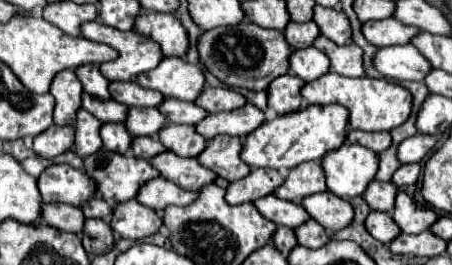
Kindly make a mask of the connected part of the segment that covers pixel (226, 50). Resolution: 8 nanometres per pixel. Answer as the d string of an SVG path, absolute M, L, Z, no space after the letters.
M242 21L234 27L218 27L202 31L196 47L202 65L208 69L208 55L210 55L210 73L228 87L264 91L274 77L288 73L290 45L286 43L284 35L272 29L262 29L250 21Z

